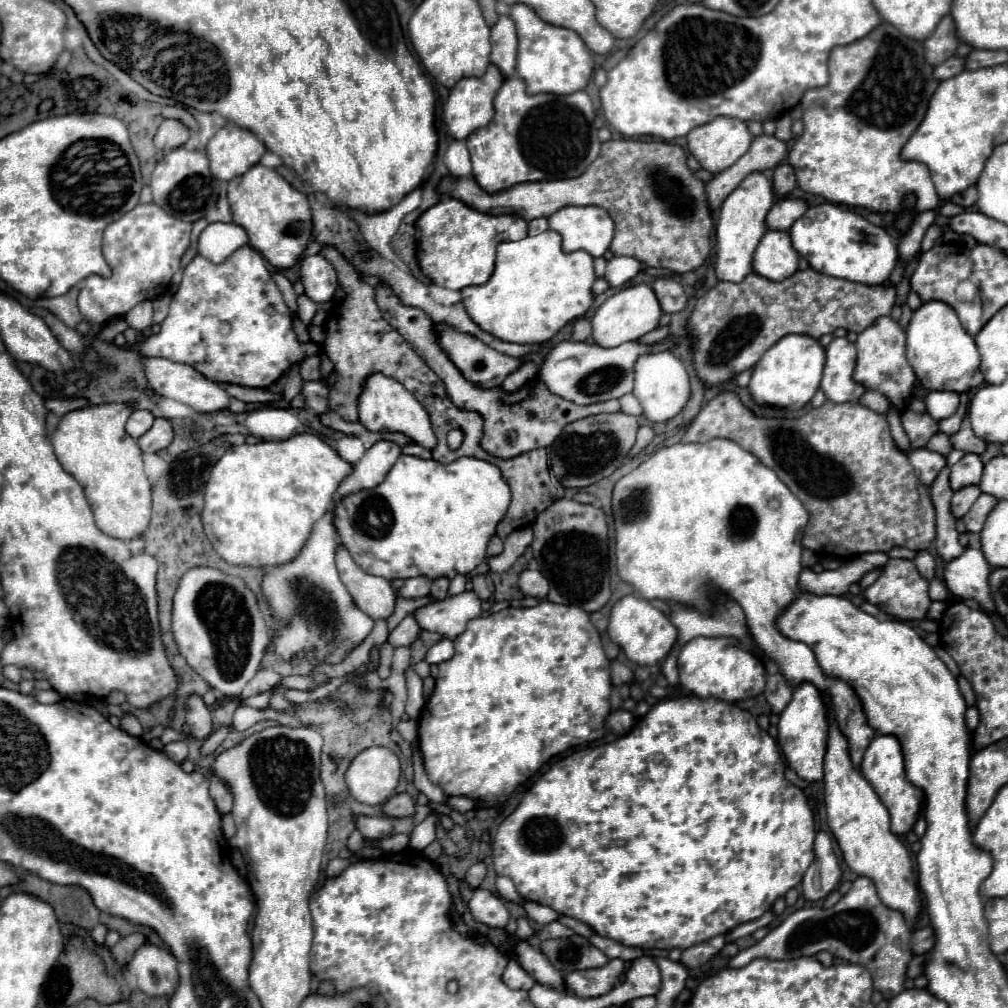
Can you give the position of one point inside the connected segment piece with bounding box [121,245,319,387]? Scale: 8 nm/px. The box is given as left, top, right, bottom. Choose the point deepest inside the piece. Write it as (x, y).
(229, 320)

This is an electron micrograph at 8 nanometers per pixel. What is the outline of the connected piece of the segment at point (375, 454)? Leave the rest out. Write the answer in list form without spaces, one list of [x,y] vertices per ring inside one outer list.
[[[377,441],[377,445],[367,449],[367,453],[361,457],[361,461],[355,463],[353,473],[347,479],[343,479],[343,483],[337,489],[337,499],[345,497],[347,493],[353,493],[353,491],[373,489],[375,485],[379,485],[399,455],[401,455],[401,447],[397,443]]]

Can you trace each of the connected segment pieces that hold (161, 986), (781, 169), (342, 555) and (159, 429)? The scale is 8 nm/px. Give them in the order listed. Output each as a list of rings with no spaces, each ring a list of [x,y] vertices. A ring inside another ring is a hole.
[[[149,943],[135,953],[125,971],[135,975],[137,987],[151,997],[171,995],[179,981],[175,957],[167,949],[159,949]]]
[[[787,163],[777,165],[775,173],[773,173],[773,193],[775,193],[775,197],[789,195],[795,189],[795,185],[797,185],[797,181],[795,181],[795,173],[793,173],[791,165],[787,165]]]
[[[339,545],[335,553],[337,569],[341,575],[341,581],[345,583],[347,591],[353,595],[355,603],[363,613],[367,613],[371,619],[387,619],[393,613],[395,607],[395,591],[391,583],[383,577],[375,577],[365,573],[355,561],[351,559],[349,551]]]
[[[155,419],[151,429],[137,439],[137,445],[143,453],[157,453],[157,451],[165,449],[171,441],[173,441],[171,423],[167,419]]]

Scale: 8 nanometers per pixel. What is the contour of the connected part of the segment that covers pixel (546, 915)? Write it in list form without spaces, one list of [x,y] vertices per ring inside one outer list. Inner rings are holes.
[[[525,901],[523,903],[523,909],[527,911],[527,915],[539,923],[539,925],[547,925],[551,921],[555,921],[559,917],[559,913],[547,905],[539,905],[539,903],[533,903],[533,901]]]

